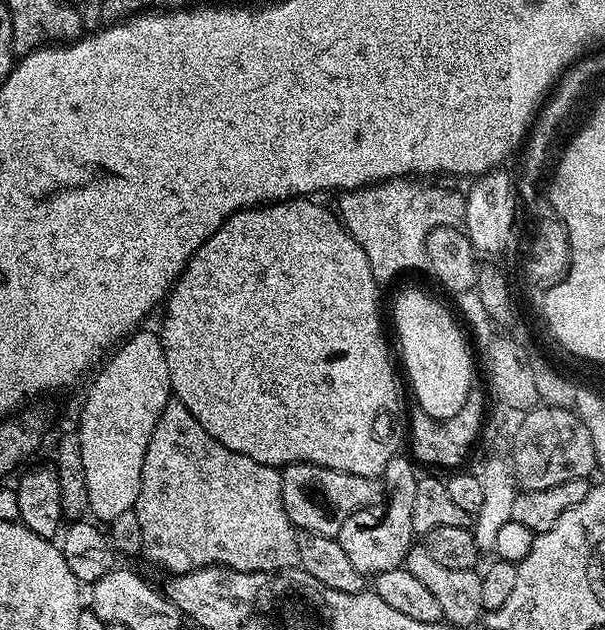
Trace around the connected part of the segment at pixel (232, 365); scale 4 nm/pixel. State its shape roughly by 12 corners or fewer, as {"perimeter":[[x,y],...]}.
{"perimeter":[[309,197],[234,211],[159,326],[176,402],[376,479],[407,407],[379,282]]}

